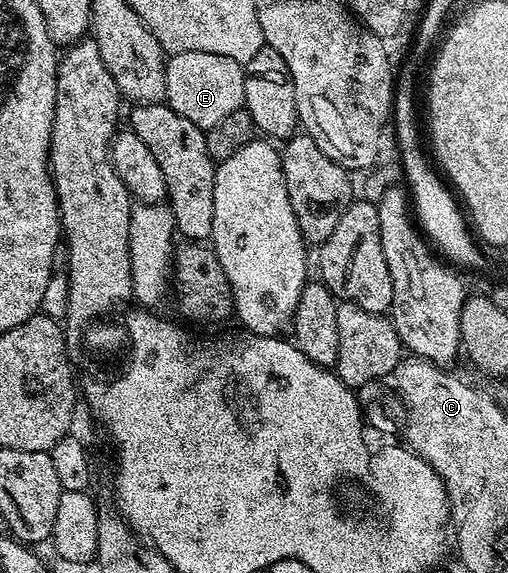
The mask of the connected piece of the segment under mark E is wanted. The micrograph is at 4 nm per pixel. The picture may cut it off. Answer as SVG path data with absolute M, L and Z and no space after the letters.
M182 51L171 54L165 63L165 98L167 105L182 119L190 119L207 131L230 111L244 103L244 65L237 58L210 55L210 51Z

